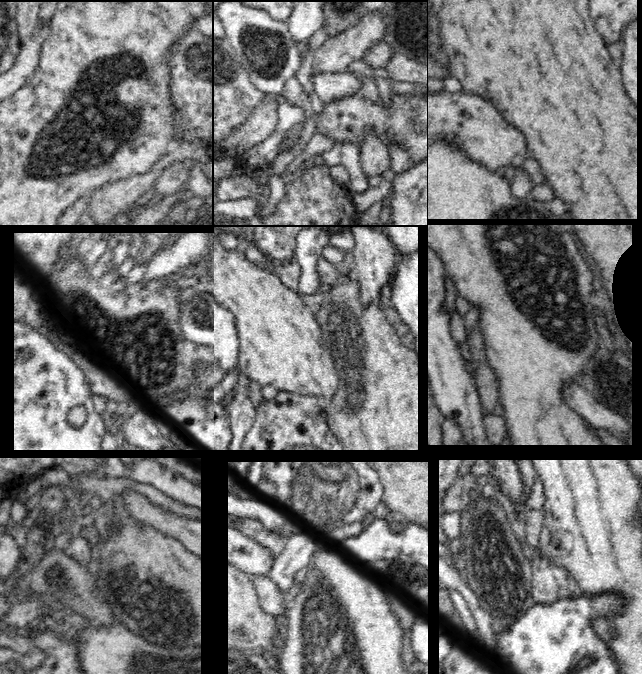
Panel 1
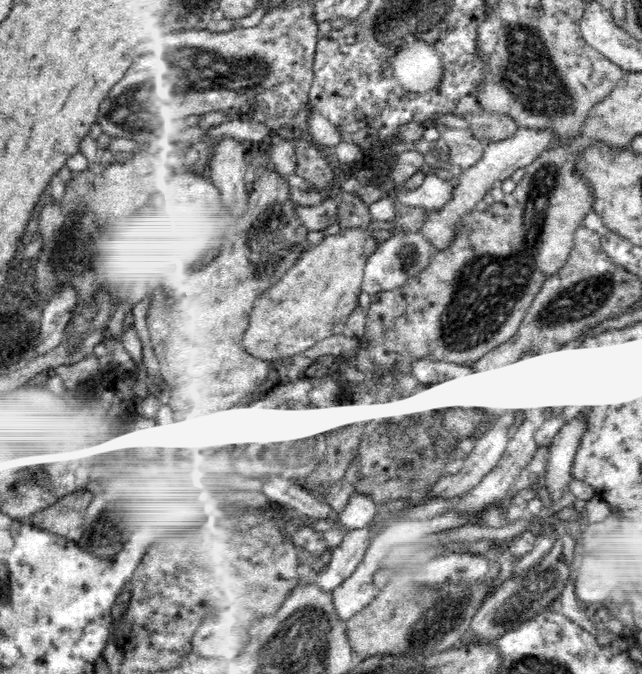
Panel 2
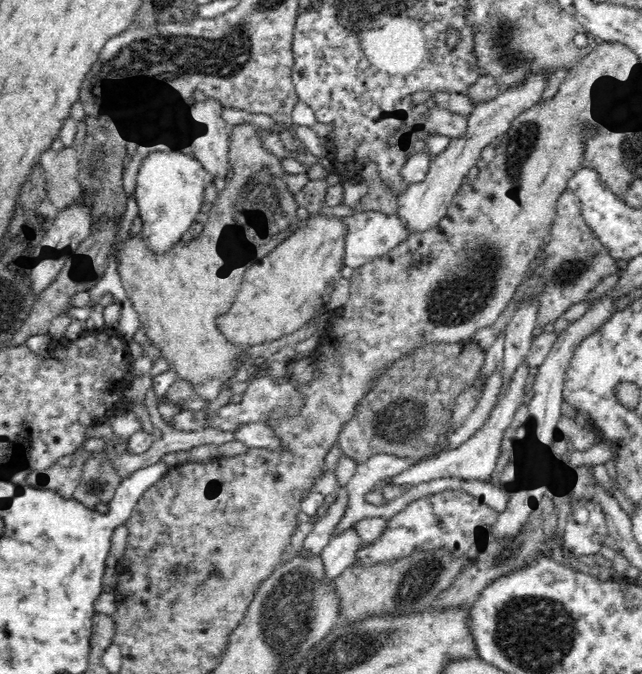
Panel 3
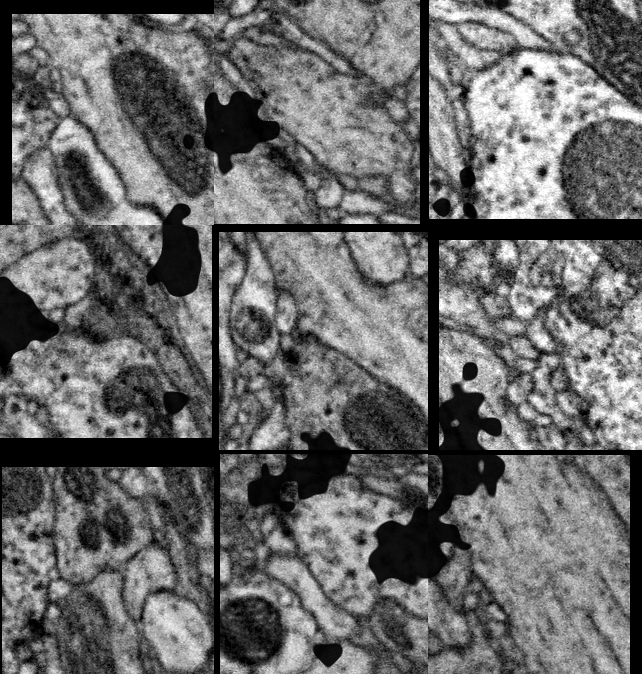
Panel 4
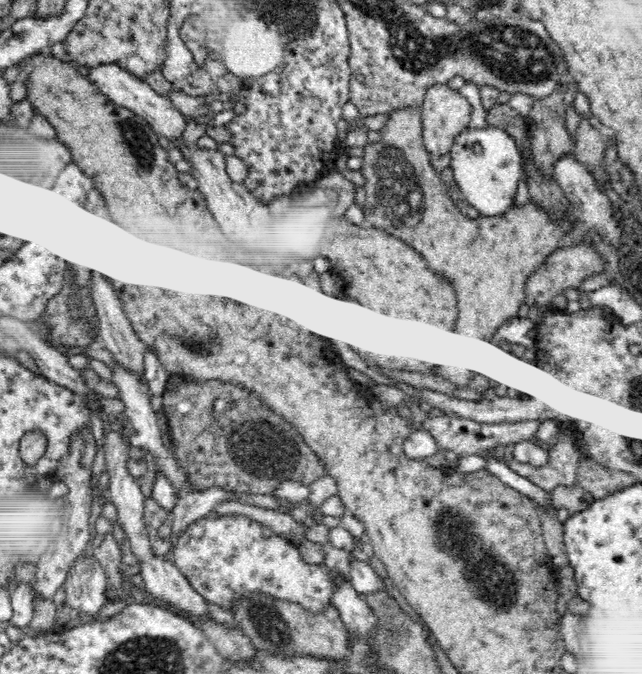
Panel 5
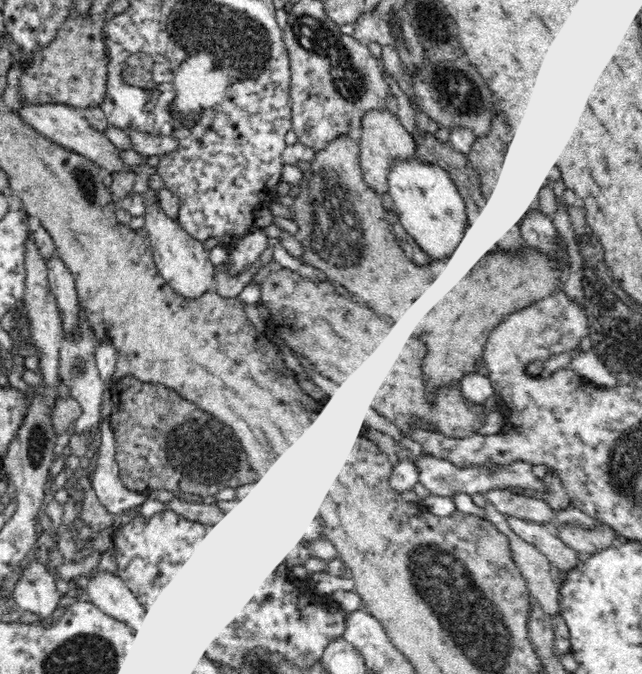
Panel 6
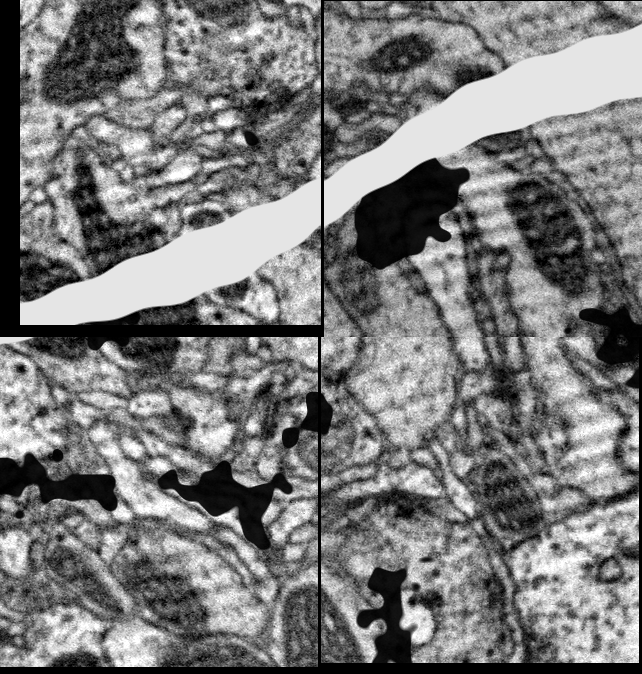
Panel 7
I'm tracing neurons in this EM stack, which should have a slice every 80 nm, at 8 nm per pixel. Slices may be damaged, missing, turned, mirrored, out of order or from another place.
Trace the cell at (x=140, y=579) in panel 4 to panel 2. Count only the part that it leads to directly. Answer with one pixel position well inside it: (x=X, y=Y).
(x=228, y=166)

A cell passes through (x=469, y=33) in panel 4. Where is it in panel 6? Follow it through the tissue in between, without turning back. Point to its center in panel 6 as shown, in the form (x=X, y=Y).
(x=582, y=540)

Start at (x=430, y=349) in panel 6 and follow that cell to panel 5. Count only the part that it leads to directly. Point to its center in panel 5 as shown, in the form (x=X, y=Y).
(x=487, y=262)

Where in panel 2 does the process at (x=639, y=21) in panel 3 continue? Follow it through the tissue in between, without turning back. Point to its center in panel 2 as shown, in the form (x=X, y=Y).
(x=598, y=28)

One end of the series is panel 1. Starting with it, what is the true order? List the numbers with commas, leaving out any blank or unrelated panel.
1, 7, 2, 3, 5, 6, 4

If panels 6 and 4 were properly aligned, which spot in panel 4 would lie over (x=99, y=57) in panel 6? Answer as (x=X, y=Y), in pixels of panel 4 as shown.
(x=514, y=251)

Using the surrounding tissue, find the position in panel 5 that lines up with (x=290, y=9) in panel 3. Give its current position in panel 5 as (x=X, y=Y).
(x=353, y=8)

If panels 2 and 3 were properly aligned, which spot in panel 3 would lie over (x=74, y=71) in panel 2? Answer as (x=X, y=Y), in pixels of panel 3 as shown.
(x=48, y=51)

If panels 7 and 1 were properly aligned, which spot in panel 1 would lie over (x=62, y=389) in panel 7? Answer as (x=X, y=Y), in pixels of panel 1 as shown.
(x=96, y=395)

